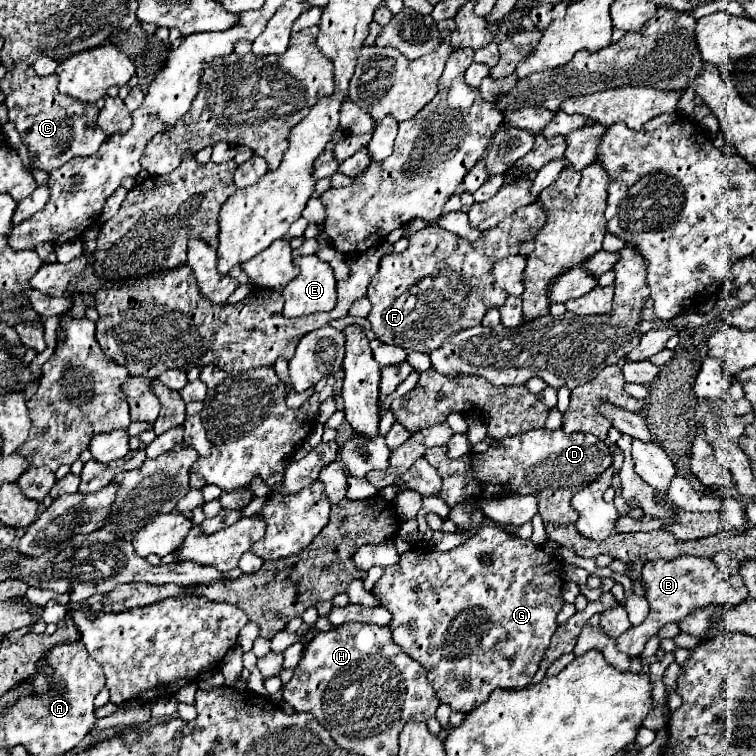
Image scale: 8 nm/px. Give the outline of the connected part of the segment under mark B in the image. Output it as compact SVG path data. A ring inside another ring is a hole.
M678 556L676 560L652 560L642 570L642 582L646 588L646 600L650 602L650 614L642 624L630 626L628 632L624 632L616 640L618 650L622 650L630 656L640 656L644 650L644 644L654 634L658 634L658 630L664 624L680 622L680 620L684 620L684 616L692 614L696 608L704 608L710 604L736 606L748 598L742 578L720 572L718 566L710 558Z

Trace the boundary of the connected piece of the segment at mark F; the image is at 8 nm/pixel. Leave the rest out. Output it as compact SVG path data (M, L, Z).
M538 202L538 204L530 204L530 206L516 210L512 216L502 220L496 228L484 230L480 240L476 242L468 242L460 238L458 234L446 232L438 226L430 226L430 228L416 232L414 236L408 236L410 248L400 254L386 256L380 264L376 278L368 286L368 300L372 304L368 320L372 324L372 330L384 344L394 344L406 350L430 354L432 350L440 348L440 344L452 334L480 324L484 314L490 308L500 308L508 296L492 280L494 262L510 254L520 254L522 244L534 238L538 230L544 226L544 222L546 222L546 212L542 210L542 204Z

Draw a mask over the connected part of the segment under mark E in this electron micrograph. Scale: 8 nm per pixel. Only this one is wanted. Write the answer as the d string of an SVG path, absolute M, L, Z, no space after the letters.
M298 256L294 258L294 264L300 268L300 274L282 290L286 300L284 316L298 318L314 312L330 312L336 306L336 280L330 264L322 262L318 256Z

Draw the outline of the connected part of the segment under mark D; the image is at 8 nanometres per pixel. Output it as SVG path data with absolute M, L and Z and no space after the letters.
M538 428L538 430L530 430L526 434L520 434L520 436L498 440L496 446L490 446L482 454L468 452L460 458L450 458L448 446L436 446L436 448L428 448L424 452L424 458L440 474L442 490L438 492L438 496L444 498L450 508L454 508L456 504L460 504L468 498L480 500L486 496L492 498L492 496L508 496L508 494L520 494L520 496L532 494L538 498L538 514L542 516L544 522L552 522L552 524L574 524L578 520L578 516L570 504L572 496L578 490L592 484L592 480L596 480L612 464L612 456L610 456L608 446L604 442L600 442L596 436L592 436L592 434L566 434L562 430L546 430L546 428Z

